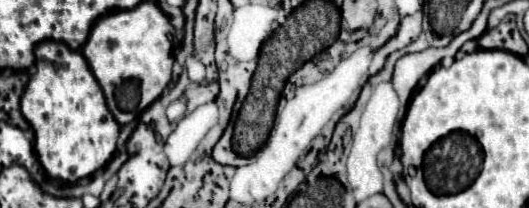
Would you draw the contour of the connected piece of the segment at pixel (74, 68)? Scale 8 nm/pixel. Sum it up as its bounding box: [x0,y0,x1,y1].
[21,40,121,184]

